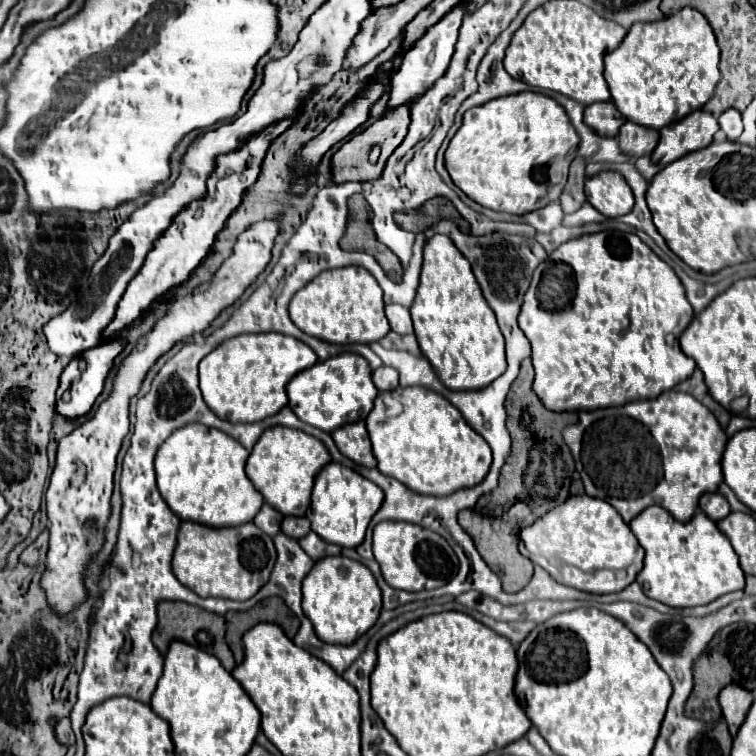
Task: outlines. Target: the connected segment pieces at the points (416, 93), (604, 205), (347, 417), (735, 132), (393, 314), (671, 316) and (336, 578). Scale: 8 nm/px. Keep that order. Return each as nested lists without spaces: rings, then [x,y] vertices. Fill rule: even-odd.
[[[458,4],[454,6],[444,18],[442,22],[430,26],[430,30],[424,34],[422,40],[418,40],[414,44],[414,48],[410,48],[404,58],[400,68],[392,74],[392,82],[390,82],[390,100],[388,100],[388,110],[394,110],[406,102],[416,102],[426,90],[430,90],[430,86],[434,86],[434,82],[438,78],[442,78],[442,74],[446,74],[450,58],[454,54],[454,44],[458,40],[458,28],[462,24],[462,16],[464,16],[464,8]]]
[[[600,172],[586,180],[584,194],[588,202],[604,216],[618,218],[632,210],[634,194],[622,174],[618,172]]]
[[[350,352],[328,358],[326,362],[318,362],[312,368],[300,372],[286,386],[286,392],[288,406],[294,410],[294,414],[302,422],[324,432],[334,432],[336,428],[342,428],[350,422],[366,420],[374,406],[374,398],[378,396],[378,388],[372,382],[372,370],[368,362],[362,356]]]
[[[730,108],[726,112],[722,112],[722,116],[718,118],[720,128],[724,130],[724,134],[728,136],[728,140],[736,140],[742,134],[742,120],[740,120],[740,112]]]
[[[388,304],[386,306],[386,318],[390,322],[390,328],[398,334],[410,334],[414,332],[412,330],[412,318],[410,318],[410,312],[400,306],[400,304]]]
[[[600,232],[600,234],[584,234],[580,238],[574,238],[562,246],[558,246],[534,272],[532,284],[524,296],[522,312],[518,318],[518,326],[526,334],[526,338],[532,344],[532,364],[534,364],[534,392],[542,400],[542,404],[548,410],[554,412],[580,412],[580,410],[598,410],[598,408],[610,408],[610,406],[622,406],[636,400],[650,400],[660,396],[662,392],[674,388],[682,380],[686,380],[694,370],[696,362],[688,358],[678,344],[680,334],[688,328],[692,322],[694,312],[690,302],[686,300],[686,294],[682,290],[682,284],[678,282],[678,276],[672,272],[668,264],[664,264],[636,234],[624,234],[624,232]]]
[[[344,556],[318,560],[304,578],[302,592],[304,614],[312,620],[316,634],[328,644],[354,644],[356,638],[376,624],[382,610],[382,594],[372,572],[364,564]]]

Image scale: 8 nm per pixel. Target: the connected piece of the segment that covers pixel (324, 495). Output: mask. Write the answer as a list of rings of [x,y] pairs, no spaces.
[[[330,462],[318,474],[312,490],[312,502],[308,512],[312,530],[328,544],[336,544],[340,548],[356,548],[362,544],[370,520],[378,512],[382,496],[382,490],[374,482],[362,478],[358,472],[342,464]]]

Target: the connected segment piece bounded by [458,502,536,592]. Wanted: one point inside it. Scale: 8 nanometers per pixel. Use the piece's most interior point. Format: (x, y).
(496, 539)

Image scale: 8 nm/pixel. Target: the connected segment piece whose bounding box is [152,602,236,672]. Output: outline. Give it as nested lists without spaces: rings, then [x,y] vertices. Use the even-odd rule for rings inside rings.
[[[160,602],[158,604],[158,628],[152,636],[156,648],[160,650],[160,654],[166,654],[166,648],[170,642],[174,640],[182,640],[182,642],[188,642],[190,646],[198,648],[198,650],[204,650],[204,652],[210,652],[214,654],[222,666],[232,672],[234,670],[234,658],[232,658],[232,652],[224,640],[224,634],[226,634],[226,622],[222,616],[218,614],[212,614],[212,612],[206,612],[204,608],[196,608],[192,604],[186,604],[186,602]]]

